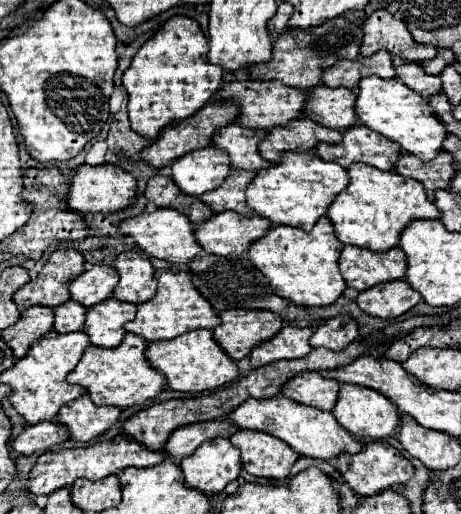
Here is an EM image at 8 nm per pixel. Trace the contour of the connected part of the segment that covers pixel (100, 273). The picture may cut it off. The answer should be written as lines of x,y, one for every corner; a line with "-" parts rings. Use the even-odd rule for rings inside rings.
101,263
81,273
75,279
75,283
71,283
69,291
71,291
71,297
77,299
81,305
93,307
111,297
111,291
115,289
117,281
119,281
119,275
115,267

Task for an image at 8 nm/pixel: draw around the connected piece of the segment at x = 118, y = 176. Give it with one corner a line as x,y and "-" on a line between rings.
103,163
103,165
79,165
75,169
75,173
67,175
69,179
69,191
67,191
67,203
69,209
77,211
77,213
111,213
111,211
119,211
129,207
131,203
135,203
135,189
137,189
137,181
131,173
123,171
117,165
111,163

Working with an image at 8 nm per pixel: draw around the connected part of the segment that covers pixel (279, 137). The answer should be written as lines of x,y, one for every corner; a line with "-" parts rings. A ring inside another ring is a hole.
299,117
291,119
287,125
269,129
265,139
259,143
259,151
263,159
277,163
281,151
309,151
321,141
339,143
341,137
343,135
337,129
327,129
307,117

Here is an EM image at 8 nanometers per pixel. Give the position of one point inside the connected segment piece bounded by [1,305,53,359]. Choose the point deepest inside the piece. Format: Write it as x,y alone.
36,321

